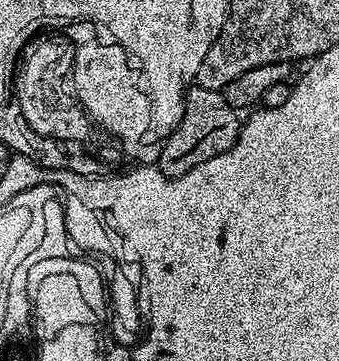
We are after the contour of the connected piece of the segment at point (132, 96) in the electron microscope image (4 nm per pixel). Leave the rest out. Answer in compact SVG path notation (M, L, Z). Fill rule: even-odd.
M76 21L65 29L76 47L75 76L73 92L78 104L108 133L123 144L123 149L131 157L139 157L143 153L142 141L148 140L147 132L151 122L149 98L142 88L135 86L127 65L123 62L125 50L121 46L99 41L100 34L90 21Z

